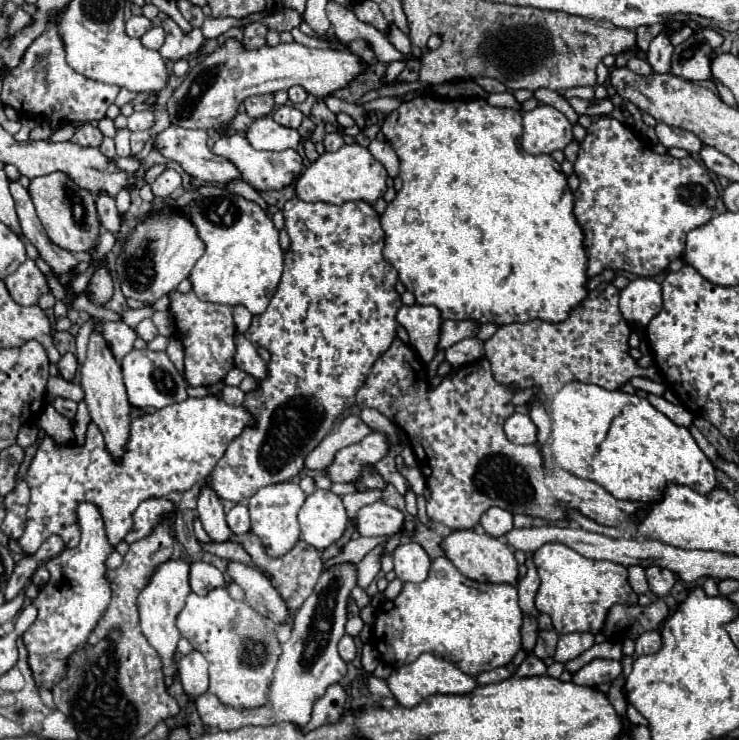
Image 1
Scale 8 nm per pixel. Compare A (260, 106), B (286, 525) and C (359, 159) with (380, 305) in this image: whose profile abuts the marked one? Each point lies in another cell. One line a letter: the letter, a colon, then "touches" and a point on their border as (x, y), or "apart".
A: apart
B: touches (264, 487)
C: touches (334, 203)

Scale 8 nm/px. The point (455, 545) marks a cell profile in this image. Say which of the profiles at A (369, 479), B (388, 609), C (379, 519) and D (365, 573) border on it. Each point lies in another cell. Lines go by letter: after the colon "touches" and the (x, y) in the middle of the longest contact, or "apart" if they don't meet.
A: apart
B: touches (474, 579)
C: apart
D: apart

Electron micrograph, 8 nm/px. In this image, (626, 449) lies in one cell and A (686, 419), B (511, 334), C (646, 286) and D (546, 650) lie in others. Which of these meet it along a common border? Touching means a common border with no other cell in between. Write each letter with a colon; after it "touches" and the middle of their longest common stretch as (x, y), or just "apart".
A: touches (664, 413)
B: touches (589, 383)
C: apart
D: apart

